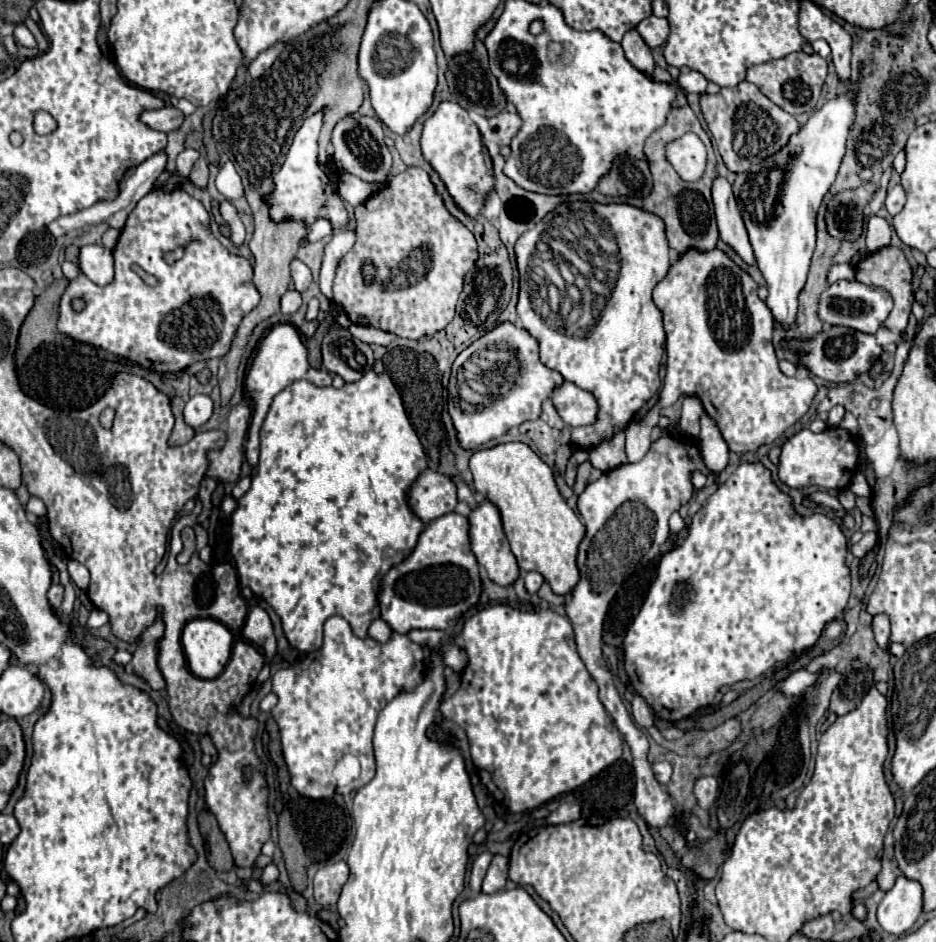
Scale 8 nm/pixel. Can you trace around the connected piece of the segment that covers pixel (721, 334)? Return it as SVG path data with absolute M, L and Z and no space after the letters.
M689 250L669 268L667 276L655 286L653 300L663 312L667 332L667 374L665 386L659 394L659 404L647 412L641 424L629 424L627 434L627 458L639 462L649 446L649 434L659 422L659 408L675 404L681 396L695 396L701 400L707 416L715 420L721 436L731 452L755 452L761 444L773 444L787 428L791 428L807 410L817 394L817 386L809 376L789 378L775 362L775 348L771 344L773 318L771 310L757 296L757 284L753 278L739 270L739 266L721 250L697 252Z

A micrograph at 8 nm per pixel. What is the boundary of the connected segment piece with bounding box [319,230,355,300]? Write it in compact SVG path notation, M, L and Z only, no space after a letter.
M341 230L341 232L335 232L331 242L325 246L325 252L323 252L323 264L321 264L321 292L333 300L333 292L331 292L331 286L333 286L333 278L335 278L335 270L339 266L339 260L353 248L353 242L355 242L355 232L351 230Z

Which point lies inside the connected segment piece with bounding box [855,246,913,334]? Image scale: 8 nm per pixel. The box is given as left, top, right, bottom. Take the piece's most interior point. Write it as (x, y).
(888, 268)

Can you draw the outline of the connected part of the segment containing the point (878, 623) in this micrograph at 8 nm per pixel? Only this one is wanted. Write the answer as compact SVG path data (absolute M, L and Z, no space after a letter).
M877 614L873 616L871 622L871 630L875 634L875 642L881 650L889 652L889 618L885 614Z

